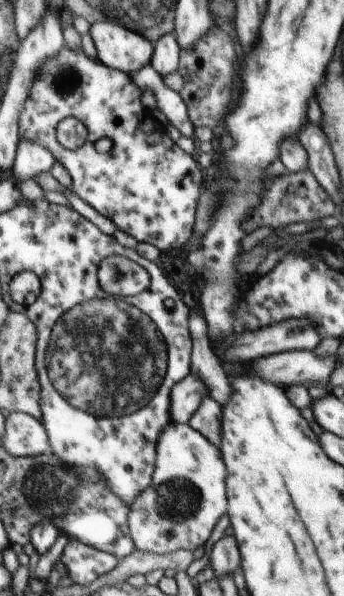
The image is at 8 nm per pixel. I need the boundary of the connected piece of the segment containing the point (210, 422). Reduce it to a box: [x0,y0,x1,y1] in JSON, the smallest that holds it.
[190,399,223,448]

